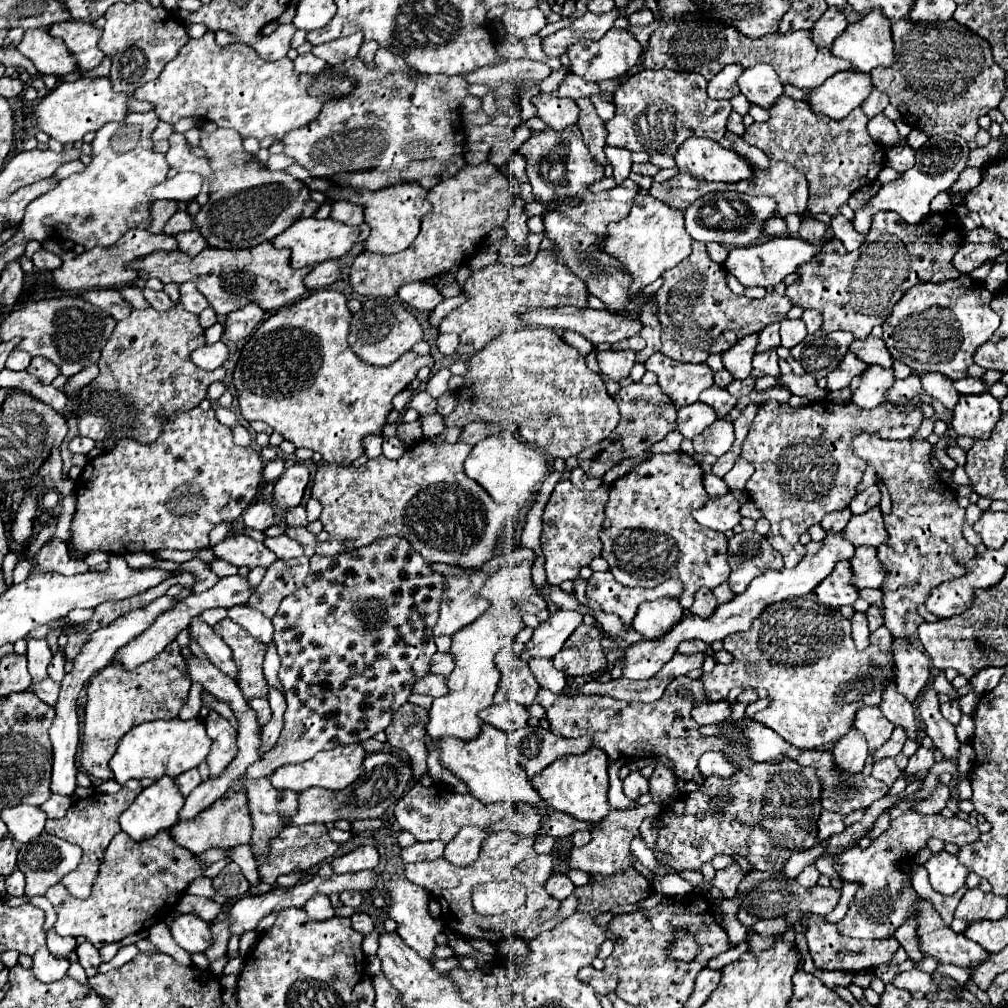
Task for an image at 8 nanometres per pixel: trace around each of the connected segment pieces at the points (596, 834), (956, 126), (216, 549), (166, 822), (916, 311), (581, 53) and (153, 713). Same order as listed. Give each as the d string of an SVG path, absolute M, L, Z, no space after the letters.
M649 803L644 806L638 806L629 810L611 810L607 814L607 818L603 818L603 822L599 822L593 830L591 830L591 842L585 844L583 848L573 848L571 850L571 868L583 870L587 874L615 874L619 870L627 870L627 868L635 868L633 860L631 860L631 850L629 844L633 838L639 836L639 824L641 820L650 816L652 813L661 814L662 807L656 803Z
M899 20L893 22L893 40L895 40L895 64L889 68L871 70L871 80L879 92L885 92L891 104L901 112L901 118L917 130L923 130L927 136L935 136L939 132L957 132L967 142L975 140L979 132L979 116L997 108L1003 94L1007 92L1005 74L1001 66L991 56L991 46L985 38L977 36L969 28L949 22L909 22Z
M231 534L227 538L223 538L221 542L217 542L213 548L213 554L219 560L231 562L235 566L271 566L277 556L267 550L267 546L263 546L261 542L255 542L253 538L245 536L245 534Z
M163 776L135 798L135 802L121 814L119 824L135 842L147 840L177 822L177 814L185 798L177 790L173 778Z
M961 274L957 280L947 280L947 282L921 282L919 286L913 286L911 290L907 290L907 292L903 294L903 298L901 298L901 300L897 302L897 306L893 308L891 316L883 322L883 340L885 340L885 344L887 344L887 350L891 352L893 358L897 358L897 360L901 360L903 364L907 364L915 374L941 372L941 374L949 376L951 380L967 378L967 368L973 364L973 354L975 354L975 350L977 350L983 342L987 342L987 340L993 336L993 332L999 328L999 316L997 316L997 314L991 310L991 306L989 306L991 298L993 298L993 294L991 294L991 292L989 292L981 282L973 280L969 274Z
M611 28L599 42L583 40L567 48L567 56L571 60L571 72L587 82L601 82L601 80L623 76L639 60L639 54L641 54L641 44L625 28L623 30Z
M175 640L155 660L149 660L135 670L125 670L117 660L99 670L87 686L81 742L81 766L87 774L109 780L113 776L109 770L109 760L115 754L121 736L143 722L177 718L179 710L187 702L189 686L191 680L187 674L187 664L183 662L183 656L179 656L179 644Z

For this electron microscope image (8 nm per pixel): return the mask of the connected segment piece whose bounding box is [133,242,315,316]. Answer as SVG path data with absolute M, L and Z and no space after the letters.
M263 242L247 250L223 250L207 248L197 256L187 256L181 250L175 252L153 252L147 258L135 262L143 280L159 278L163 284L175 282L195 282L199 292L209 300L219 316L227 316L251 302L259 304L263 310L279 310L281 306L299 302L309 290L305 286L305 276L315 268L295 270L289 260L291 252L287 248L275 248L273 242Z

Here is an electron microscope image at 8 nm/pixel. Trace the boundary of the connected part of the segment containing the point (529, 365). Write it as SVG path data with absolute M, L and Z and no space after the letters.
M523 328L517 332L501 332L483 350L469 358L471 370L465 374L465 386L457 390L457 406L445 416L449 426L465 426L467 422L515 422L525 442L537 446L541 452L553 458L577 456L591 444L605 440L619 424L619 408L607 394L605 382L597 372L591 372L585 364L585 356L565 344L555 330L549 328Z

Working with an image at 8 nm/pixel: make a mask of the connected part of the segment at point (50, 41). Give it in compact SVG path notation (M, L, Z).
M43 28L25 30L17 50L35 64L39 74L65 76L77 70L77 62L71 52L67 52L63 40L49 36L49 32Z

